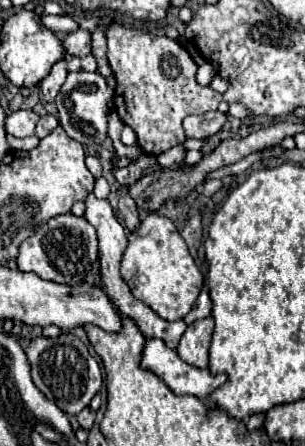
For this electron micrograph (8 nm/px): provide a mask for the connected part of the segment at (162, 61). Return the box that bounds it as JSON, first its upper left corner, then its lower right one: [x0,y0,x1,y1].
[107,23,223,155]

